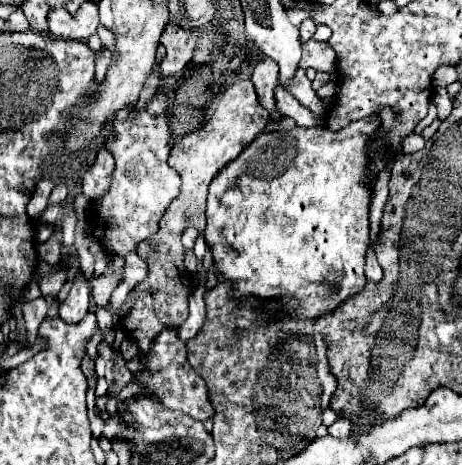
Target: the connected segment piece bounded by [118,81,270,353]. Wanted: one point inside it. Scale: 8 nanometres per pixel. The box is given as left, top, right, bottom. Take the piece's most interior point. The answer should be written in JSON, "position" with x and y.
{"position":[160,302]}

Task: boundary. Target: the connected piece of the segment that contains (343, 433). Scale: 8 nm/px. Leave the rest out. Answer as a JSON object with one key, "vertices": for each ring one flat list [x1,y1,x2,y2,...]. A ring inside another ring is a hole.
{"vertices":[[339,416,338,419,328,427,328,433,337,438,346,438,349,435,352,423,349,419]]}

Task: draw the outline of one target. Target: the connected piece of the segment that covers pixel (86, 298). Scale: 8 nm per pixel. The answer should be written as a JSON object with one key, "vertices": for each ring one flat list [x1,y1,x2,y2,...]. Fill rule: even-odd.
{"vertices":[[80,273,74,279,74,285,68,297,60,305,60,319,64,323,80,323,90,307,90,283]]}

